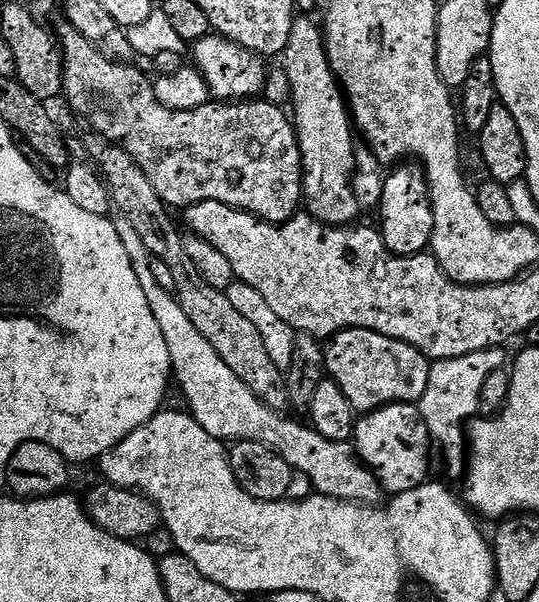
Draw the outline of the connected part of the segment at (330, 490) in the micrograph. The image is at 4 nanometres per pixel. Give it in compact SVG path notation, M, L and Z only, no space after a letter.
M118 216L113 221L115 231L119 231L119 239L123 239L123 248L131 258L131 267L135 267L135 275L139 279L139 287L143 287L143 295L151 306L151 315L155 315L155 323L159 323L159 331L163 331L163 340L167 342L167 355L171 355L171 377L181 388L185 396L188 412L197 420L199 427L207 431L217 441L232 443L234 441L254 441L271 447L288 463L292 469L301 474L304 480L313 484L314 490L320 496L334 497L340 501L355 501L362 505L376 506L383 497L381 484L377 476L367 468L365 462L357 456L356 448L350 442L323 439L316 429L308 424L300 425L297 421L285 417L284 412L267 407L219 359L219 351L203 339L203 335L191 319L179 307L173 291L161 287L159 279L155 279L153 270L154 257L147 251L143 239L139 239L135 227L127 223L127 219Z

